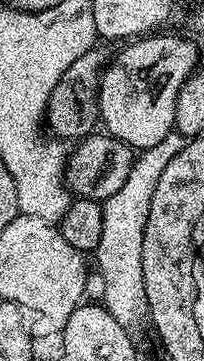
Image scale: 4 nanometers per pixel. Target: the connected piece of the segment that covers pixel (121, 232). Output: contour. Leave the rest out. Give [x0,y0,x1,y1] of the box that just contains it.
[93,130,184,330]

